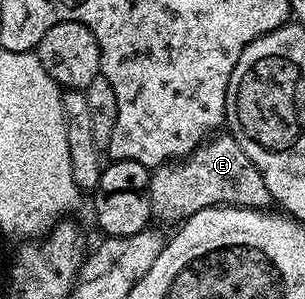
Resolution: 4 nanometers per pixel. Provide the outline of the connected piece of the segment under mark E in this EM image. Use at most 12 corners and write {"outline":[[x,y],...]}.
{"outline":[[229,133],[151,171],[151,218],[273,200]]}

